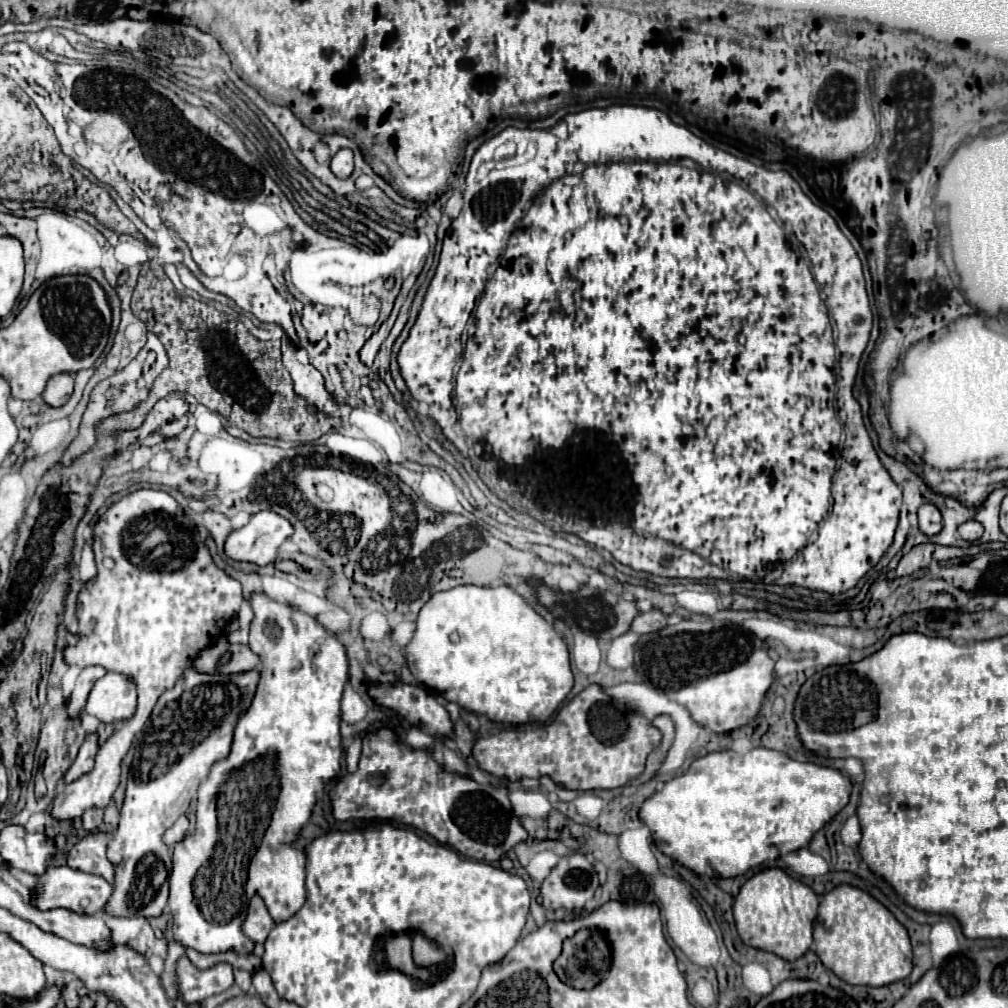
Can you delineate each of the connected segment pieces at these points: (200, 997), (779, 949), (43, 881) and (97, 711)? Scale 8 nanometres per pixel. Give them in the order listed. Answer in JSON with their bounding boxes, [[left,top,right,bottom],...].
[[175,955,233,1005],[735,867,819,961],[33,867,113,913],[85,673,137,723]]

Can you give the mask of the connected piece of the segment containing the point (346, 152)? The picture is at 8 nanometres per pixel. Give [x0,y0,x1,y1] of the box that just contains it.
[331,149,353,179]

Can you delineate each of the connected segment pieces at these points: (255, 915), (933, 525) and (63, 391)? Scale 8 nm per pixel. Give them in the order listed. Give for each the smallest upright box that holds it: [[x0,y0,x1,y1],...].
[[243,895,275,943],[919,505,941,537],[41,373,73,407]]

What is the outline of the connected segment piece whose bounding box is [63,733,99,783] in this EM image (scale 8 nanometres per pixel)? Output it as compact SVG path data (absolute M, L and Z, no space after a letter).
M89 733L89 737L85 739L85 743L81 745L75 761L71 763L71 767L67 769L67 773L63 775L63 781L65 783L71 783L75 779L79 779L83 773L87 773L89 769L93 769L93 763L95 763L95 753L99 749L99 743L97 743L97 735L95 733Z

